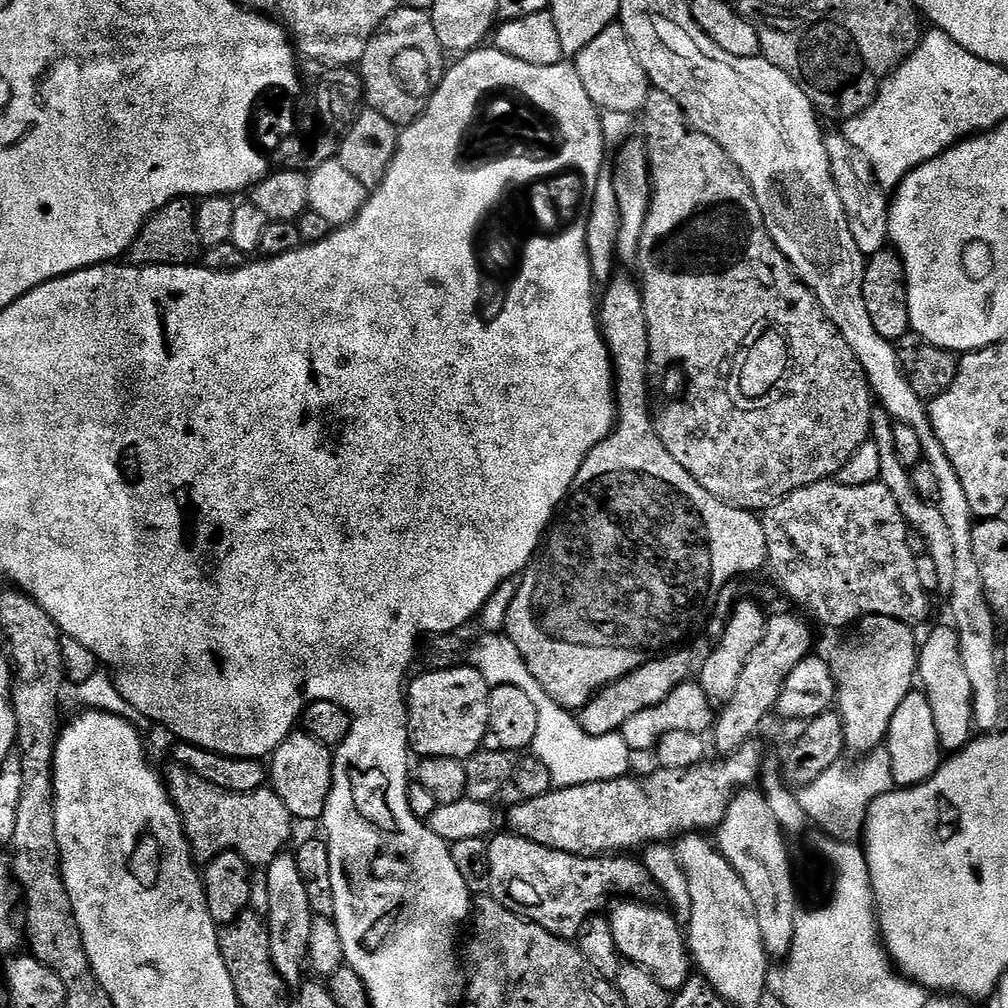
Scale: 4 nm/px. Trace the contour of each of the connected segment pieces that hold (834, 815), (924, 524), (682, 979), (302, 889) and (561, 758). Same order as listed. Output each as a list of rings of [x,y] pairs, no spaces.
[[[842,758],[820,774],[814,782],[801,785],[796,792],[807,819],[820,826],[827,837],[841,843],[853,843],[863,835],[866,814],[874,800],[873,796],[866,798],[864,786],[860,786],[860,778],[856,778],[858,767],[847,760]]]
[[[876,406],[872,410],[871,443],[878,446],[878,454],[882,458],[882,470],[879,483],[884,484],[894,494],[894,500],[898,502],[898,508],[902,510],[904,521],[909,529],[922,534],[922,538],[928,547],[927,555],[934,558],[934,566],[938,569],[938,593],[941,597],[948,597],[954,590],[954,573],[956,572],[956,552],[950,529],[947,528],[942,518],[939,507],[933,506],[929,501],[923,500],[914,488],[912,473],[902,461],[895,450],[894,421],[885,408]]]
[[[628,898],[625,904],[611,909],[610,923],[614,942],[625,961],[646,970],[671,994],[680,991],[694,975],[694,961],[688,950],[686,932],[671,911],[655,908],[655,903]]]
[[[283,852],[276,856],[274,862],[267,865],[268,890],[270,890],[270,910],[266,915],[268,932],[271,934],[270,948],[272,961],[278,974],[289,986],[301,983],[300,967],[306,964],[309,950],[310,927],[313,921],[313,910],[307,897],[306,886],[293,853]]]
[[[497,632],[477,638],[476,645],[467,649],[467,663],[476,668],[478,674],[482,674],[482,678],[492,688],[518,686],[518,690],[523,690],[532,699],[538,709],[538,734],[534,738],[531,751],[535,759],[546,766],[553,785],[557,789],[569,788],[590,782],[618,780],[621,776],[629,775],[631,768],[628,767],[632,764],[634,753],[626,746],[623,735],[620,732],[611,732],[605,736],[586,734],[579,719],[569,709],[554,703],[546,690],[542,690],[538,678],[530,674],[522,654],[518,654],[518,646],[514,646],[512,639],[507,634]]]

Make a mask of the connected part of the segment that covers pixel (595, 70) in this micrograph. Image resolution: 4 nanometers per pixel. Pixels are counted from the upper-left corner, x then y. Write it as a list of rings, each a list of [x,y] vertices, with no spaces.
[[[618,22],[602,30],[598,38],[587,41],[585,48],[574,59],[574,67],[578,78],[582,78],[582,86],[586,86],[586,94],[590,94],[597,109],[608,112],[639,113],[648,101],[650,81],[646,70],[632,49],[626,30]]]

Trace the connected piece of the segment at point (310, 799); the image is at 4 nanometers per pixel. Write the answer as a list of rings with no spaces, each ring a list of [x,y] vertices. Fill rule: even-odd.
[[[303,730],[293,731],[292,735],[285,738],[282,743],[276,745],[276,751],[270,757],[270,787],[272,791],[278,794],[278,798],[282,798],[282,802],[286,802],[286,810],[290,810],[290,814],[297,821],[319,821],[323,817],[328,805],[328,795],[332,789],[333,759],[334,752],[329,745],[323,744],[321,740],[315,740],[314,737],[309,736]]]

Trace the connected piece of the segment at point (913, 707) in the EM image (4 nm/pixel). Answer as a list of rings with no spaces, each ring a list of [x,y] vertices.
[[[913,690],[902,698],[898,710],[894,710],[894,718],[890,718],[886,747],[890,754],[890,766],[896,788],[912,788],[937,775],[942,767],[942,749],[940,747],[938,729],[934,726],[933,711],[924,690]]]

